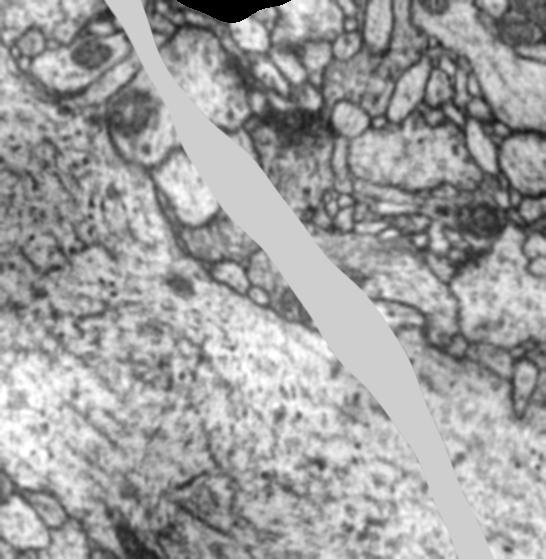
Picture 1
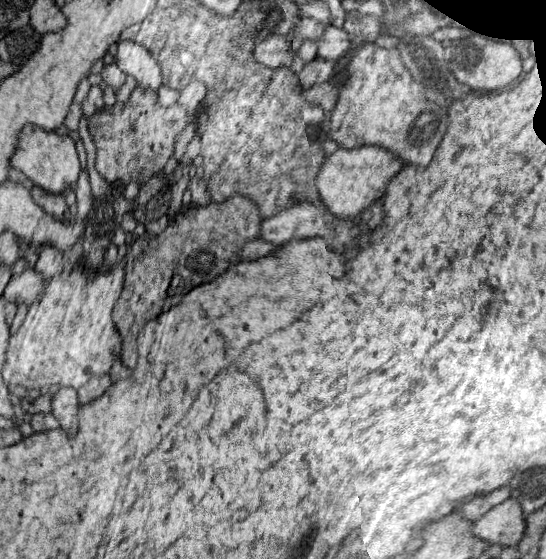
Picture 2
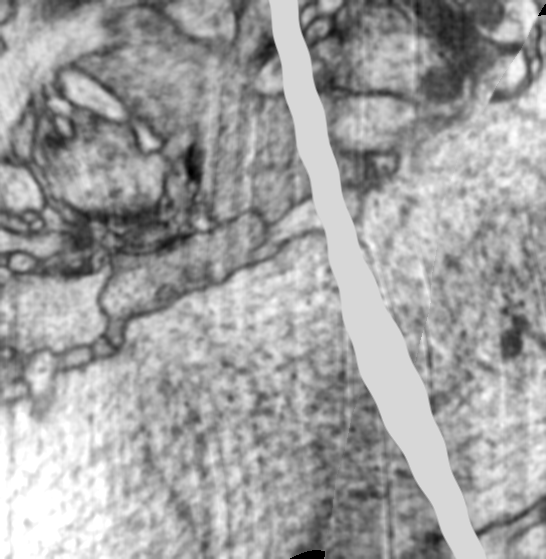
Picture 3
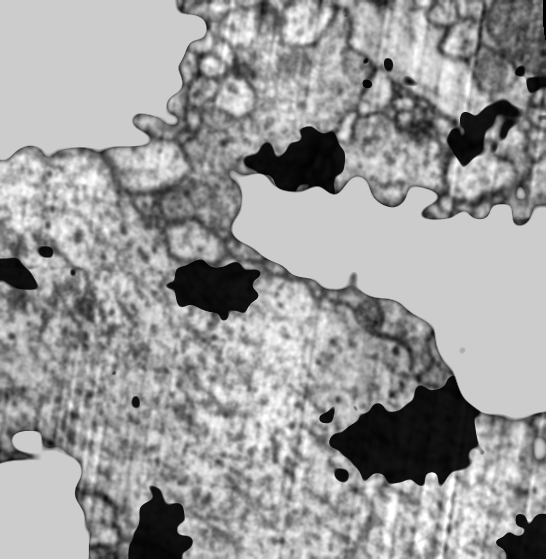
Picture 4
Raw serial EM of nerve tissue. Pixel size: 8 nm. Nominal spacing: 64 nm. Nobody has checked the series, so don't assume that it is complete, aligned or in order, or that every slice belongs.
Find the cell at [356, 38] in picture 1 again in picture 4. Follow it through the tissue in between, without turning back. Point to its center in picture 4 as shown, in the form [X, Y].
[303, 22]

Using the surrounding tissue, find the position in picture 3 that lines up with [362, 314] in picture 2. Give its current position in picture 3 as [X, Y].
[371, 258]

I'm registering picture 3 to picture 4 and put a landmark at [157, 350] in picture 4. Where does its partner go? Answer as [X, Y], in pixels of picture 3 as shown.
[437, 378]

